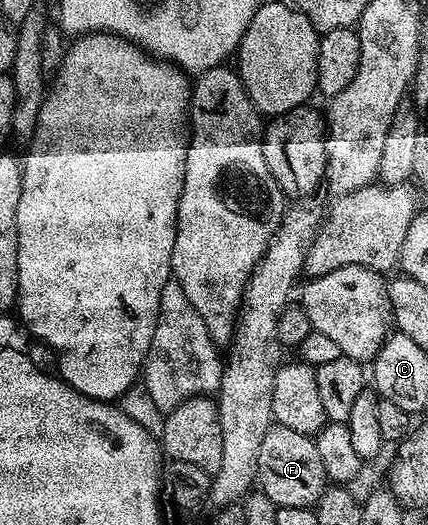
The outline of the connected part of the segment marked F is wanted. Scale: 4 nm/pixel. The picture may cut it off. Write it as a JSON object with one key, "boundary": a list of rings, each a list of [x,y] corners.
{"boundary":[[[274,423],[263,437],[263,446],[259,446],[257,484],[260,495],[271,498],[278,508],[313,508],[320,504],[321,497],[327,491],[327,477],[323,462],[319,459],[316,439],[299,434],[299,430],[287,430],[287,426]]]}

